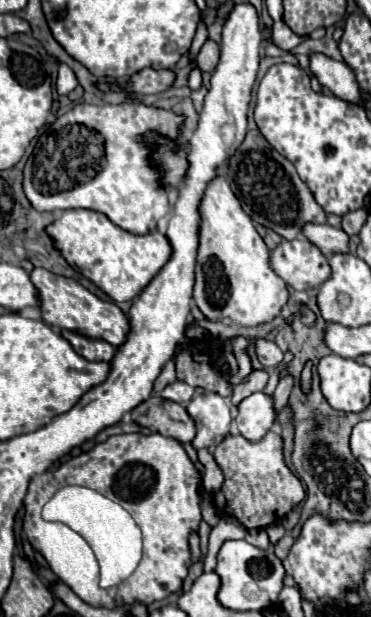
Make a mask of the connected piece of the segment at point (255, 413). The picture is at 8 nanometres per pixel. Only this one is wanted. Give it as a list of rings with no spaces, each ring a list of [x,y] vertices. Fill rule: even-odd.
[[[254,392],[238,404],[236,424],[238,432],[246,440],[260,440],[274,424],[276,412],[272,406],[272,398],[264,392]]]

